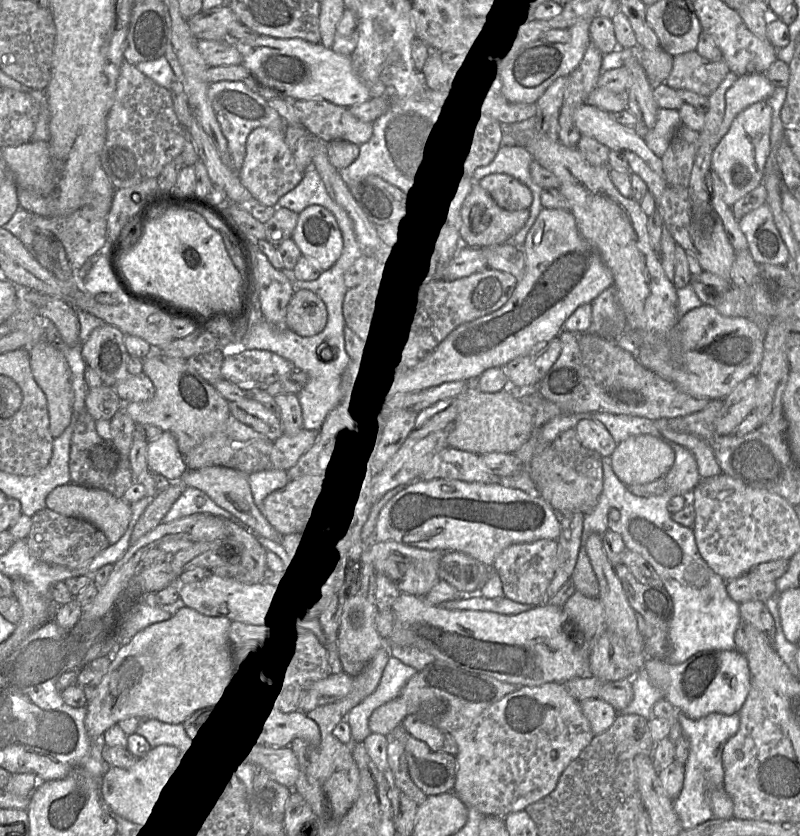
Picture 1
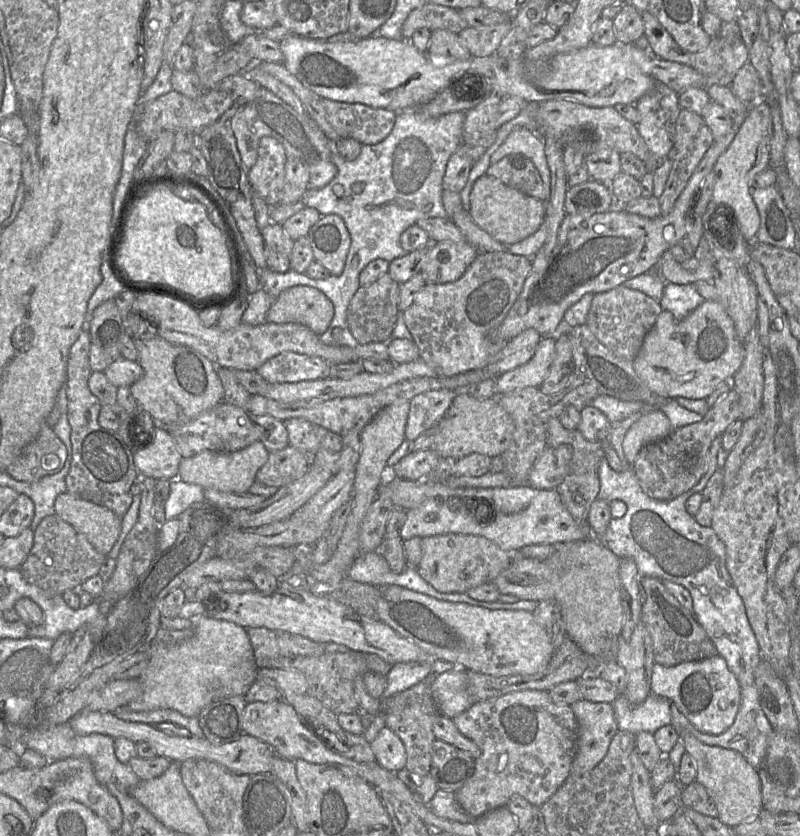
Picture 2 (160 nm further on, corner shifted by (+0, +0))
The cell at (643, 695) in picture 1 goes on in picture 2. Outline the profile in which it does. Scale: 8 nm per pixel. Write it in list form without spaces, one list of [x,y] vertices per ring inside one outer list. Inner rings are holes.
[[[650,693],[639,705],[632,705],[625,694],[620,694],[611,704],[618,729],[637,734],[642,731],[654,733],[659,728],[671,724],[670,703],[671,701],[668,698]]]

